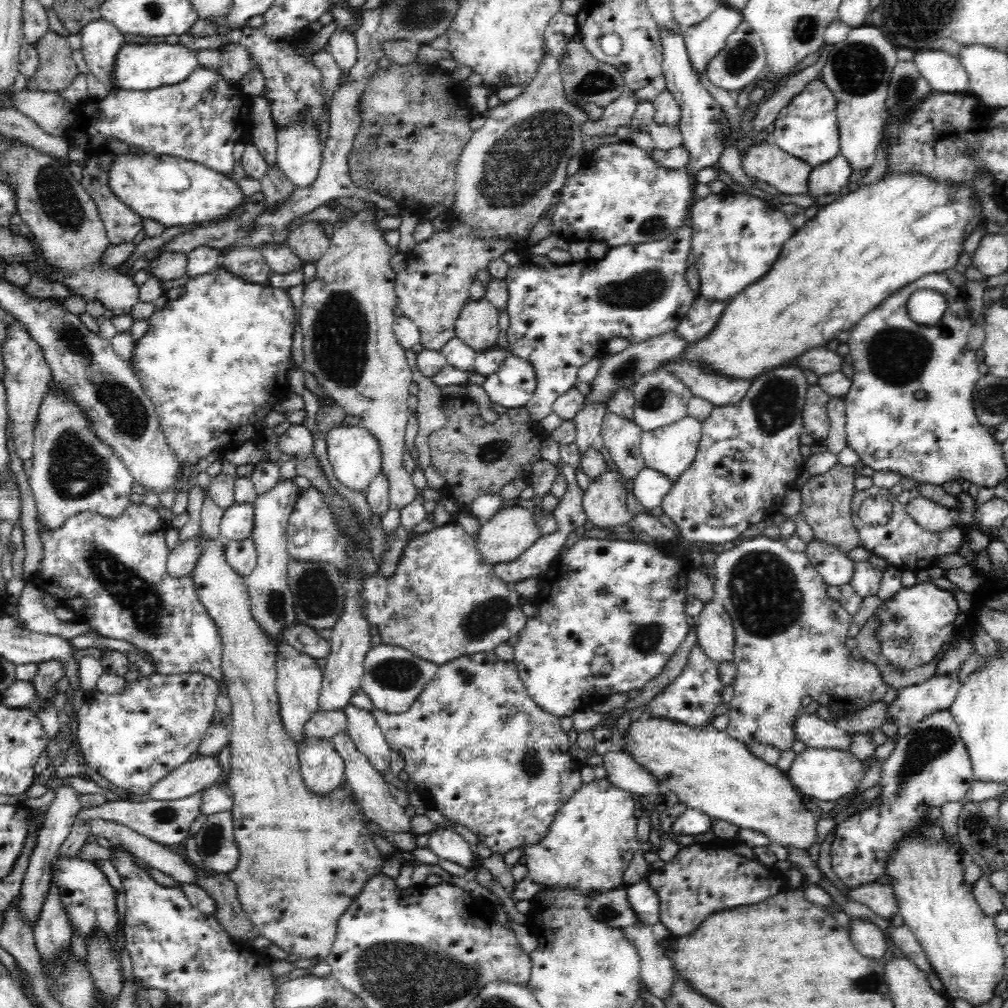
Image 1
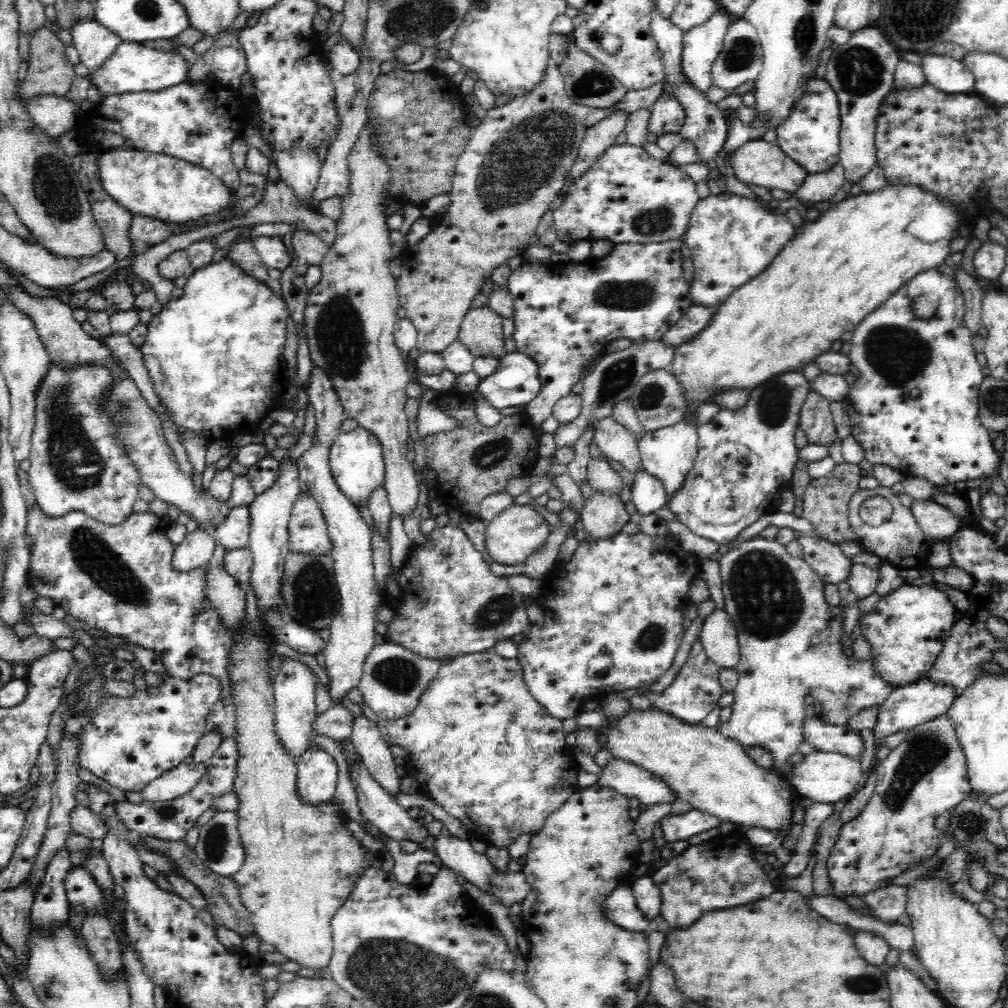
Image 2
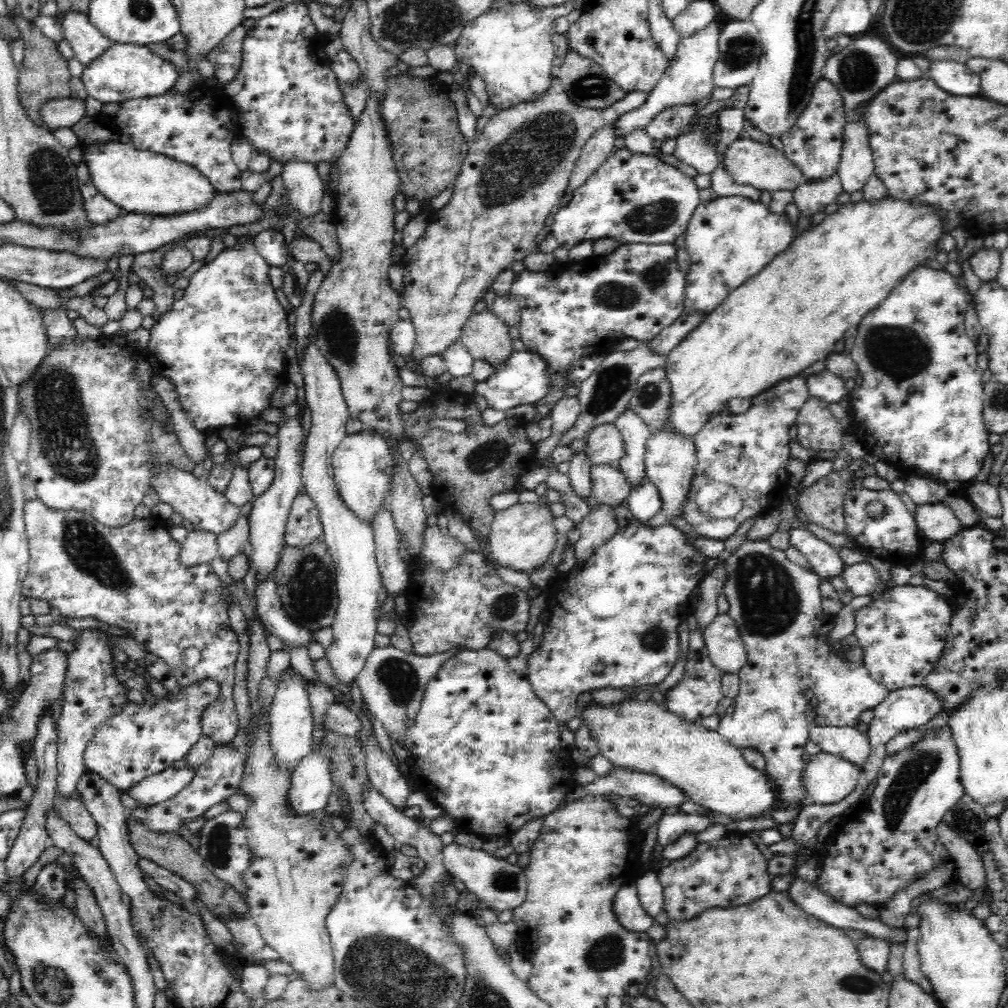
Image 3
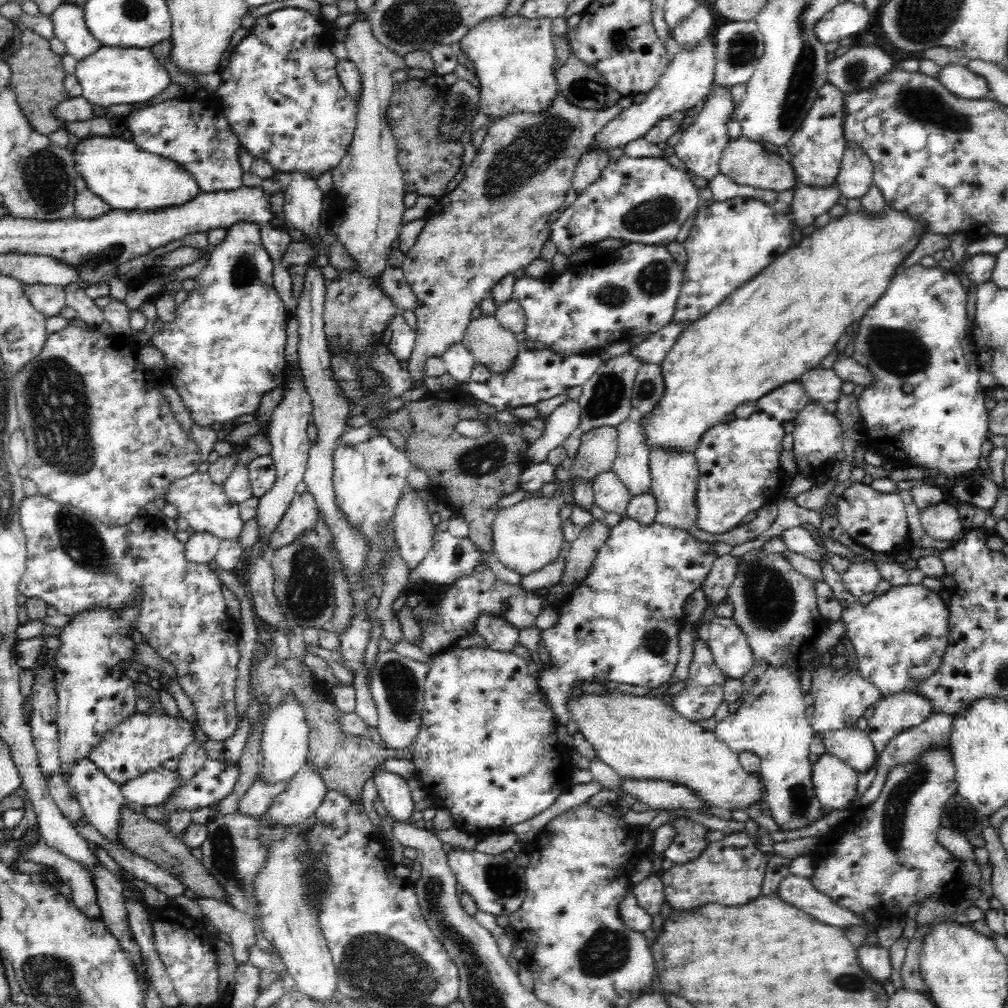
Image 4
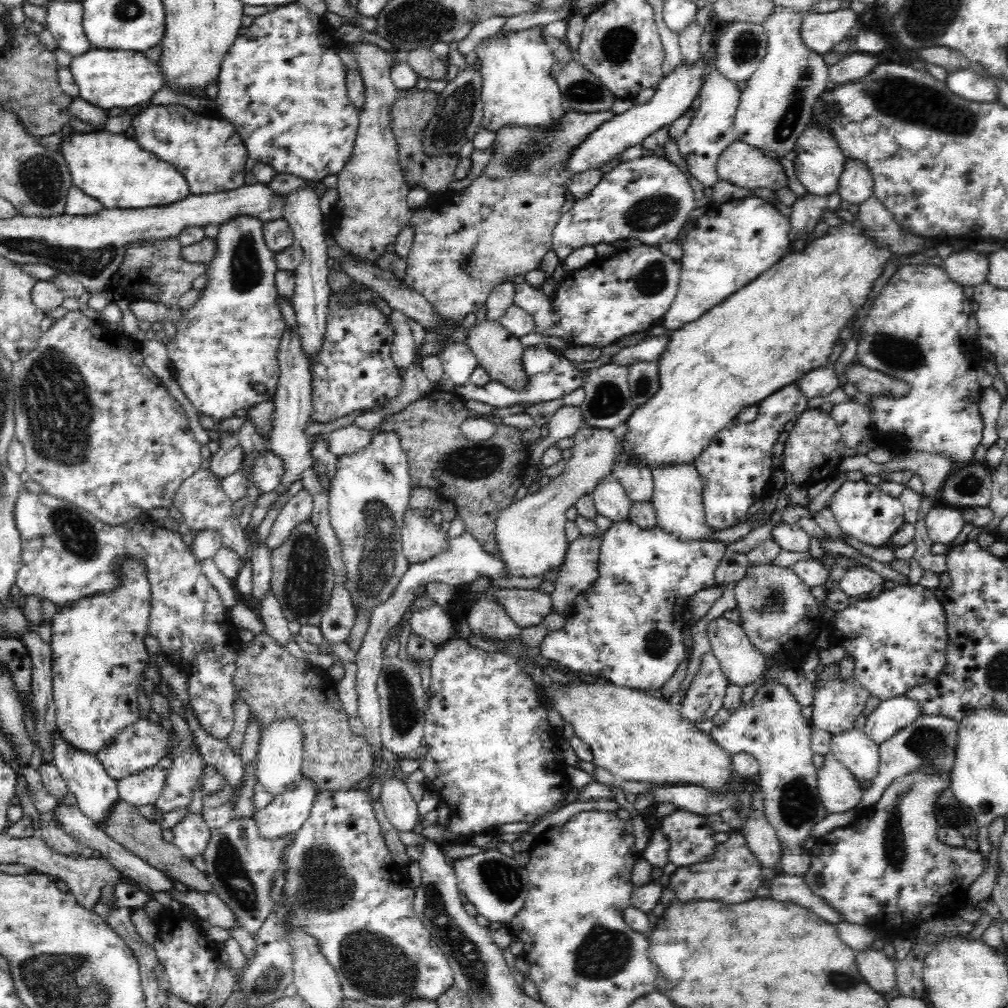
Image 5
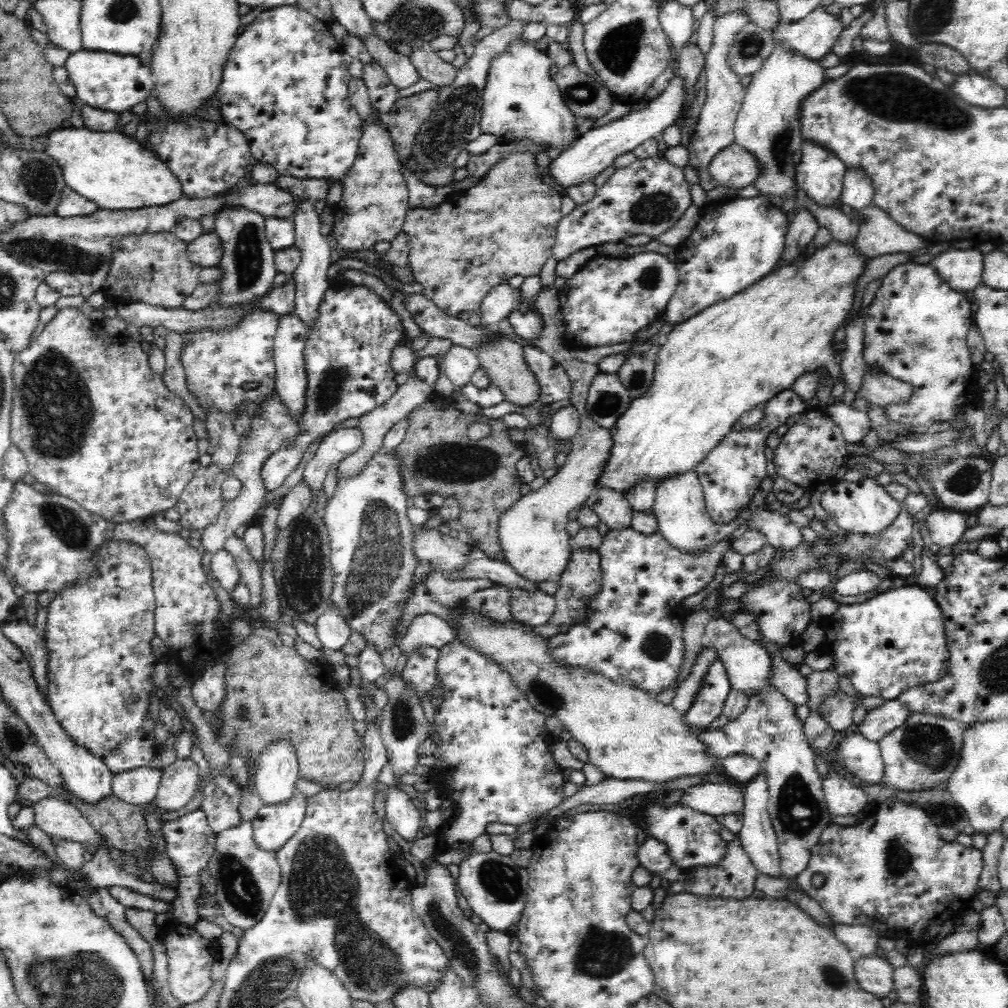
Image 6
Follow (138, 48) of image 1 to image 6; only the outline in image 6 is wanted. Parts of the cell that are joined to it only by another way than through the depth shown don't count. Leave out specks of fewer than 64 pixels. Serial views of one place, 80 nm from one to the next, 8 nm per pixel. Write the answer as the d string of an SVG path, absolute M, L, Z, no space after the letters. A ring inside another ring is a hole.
M80 50L70 53L63 68L68 81L76 89L75 96L81 100L82 104L93 109L113 113L131 110L139 102L146 101L146 96L151 94L154 88L152 70L133 55Z

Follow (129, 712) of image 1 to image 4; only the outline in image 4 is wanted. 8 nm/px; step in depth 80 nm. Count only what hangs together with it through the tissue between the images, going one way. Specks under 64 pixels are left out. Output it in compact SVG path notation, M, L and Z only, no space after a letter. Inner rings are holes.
M154 713L146 718L144 714L133 714L118 723L113 731L107 731L88 757L112 782L124 785L143 772L157 769L170 758L179 758L192 741L190 723L182 718L176 720L166 714L156 716Z

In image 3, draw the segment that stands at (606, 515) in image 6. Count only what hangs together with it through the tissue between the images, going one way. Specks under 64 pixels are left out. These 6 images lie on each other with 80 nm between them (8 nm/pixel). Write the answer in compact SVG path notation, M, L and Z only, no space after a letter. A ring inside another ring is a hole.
M591 466L592 492L598 504L604 503L616 509L627 500L630 485L625 476L611 466Z

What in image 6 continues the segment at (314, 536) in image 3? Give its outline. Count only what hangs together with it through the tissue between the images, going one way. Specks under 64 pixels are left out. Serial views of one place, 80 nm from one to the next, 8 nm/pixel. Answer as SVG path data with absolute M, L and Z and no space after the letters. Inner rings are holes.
M301 478L299 482L283 496L281 505L279 506L280 512L278 520L275 523L275 526L278 527L278 529L289 526L290 522L294 521L294 518L300 516L302 511L308 508L310 500L312 500L312 494L313 492L311 491L309 484Z

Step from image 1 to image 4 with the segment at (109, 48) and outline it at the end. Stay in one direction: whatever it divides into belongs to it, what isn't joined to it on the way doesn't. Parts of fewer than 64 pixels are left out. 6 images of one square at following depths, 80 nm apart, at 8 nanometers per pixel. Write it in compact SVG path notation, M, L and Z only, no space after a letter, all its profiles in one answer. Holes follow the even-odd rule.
M63 2L57 5L48 17L52 19L54 37L64 43L66 53L76 60L91 56L101 47L88 31L83 7L80 5Z

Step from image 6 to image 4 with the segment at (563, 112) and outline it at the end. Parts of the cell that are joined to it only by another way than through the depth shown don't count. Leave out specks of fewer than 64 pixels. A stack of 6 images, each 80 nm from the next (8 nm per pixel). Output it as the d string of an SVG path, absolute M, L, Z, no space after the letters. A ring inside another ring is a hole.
M493 15L467 31L460 40L462 50L474 62L480 88L480 110L492 122L515 112L537 115L546 111L559 89L553 67L555 47L550 30L553 19L520 20L518 16L504 18Z

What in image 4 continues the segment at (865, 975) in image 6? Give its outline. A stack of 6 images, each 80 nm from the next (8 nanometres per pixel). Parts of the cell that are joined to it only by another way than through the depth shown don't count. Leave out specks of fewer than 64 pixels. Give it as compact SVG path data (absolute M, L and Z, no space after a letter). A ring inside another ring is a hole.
M879 945L867 946L857 949L858 964L870 978L877 980L882 986L890 990L892 965L890 952Z

